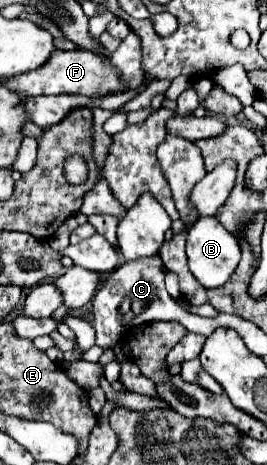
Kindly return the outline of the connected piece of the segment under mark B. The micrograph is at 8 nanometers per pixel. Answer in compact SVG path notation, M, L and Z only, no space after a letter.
M201 216L187 234L187 260L191 274L203 288L219 288L229 280L239 264L239 244L215 216Z

